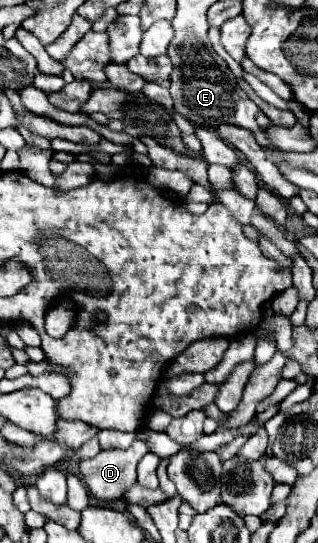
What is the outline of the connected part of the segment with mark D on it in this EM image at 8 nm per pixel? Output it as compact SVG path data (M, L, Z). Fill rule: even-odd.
M134 441L128 449L100 451L92 459L80 461L80 471L92 495L98 499L118 499L136 483L136 465L148 453L144 441Z

